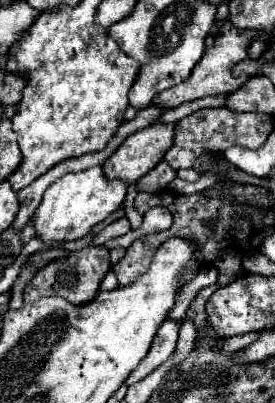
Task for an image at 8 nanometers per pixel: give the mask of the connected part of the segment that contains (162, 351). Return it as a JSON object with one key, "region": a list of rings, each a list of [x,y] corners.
{"region":[[[163,321],[155,339],[153,339],[153,343],[151,343],[149,353],[139,363],[139,367],[127,377],[125,385],[129,387],[129,385],[141,381],[141,379],[145,379],[153,369],[157,369],[163,361],[167,361],[175,351],[177,337],[179,337],[179,325],[175,321]]]}

